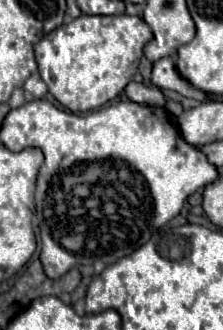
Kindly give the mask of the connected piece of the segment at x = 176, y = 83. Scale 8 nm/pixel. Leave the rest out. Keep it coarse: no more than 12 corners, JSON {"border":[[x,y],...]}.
{"border":[[172,57],[154,63],[152,81],[198,101],[206,93],[184,81]]}

